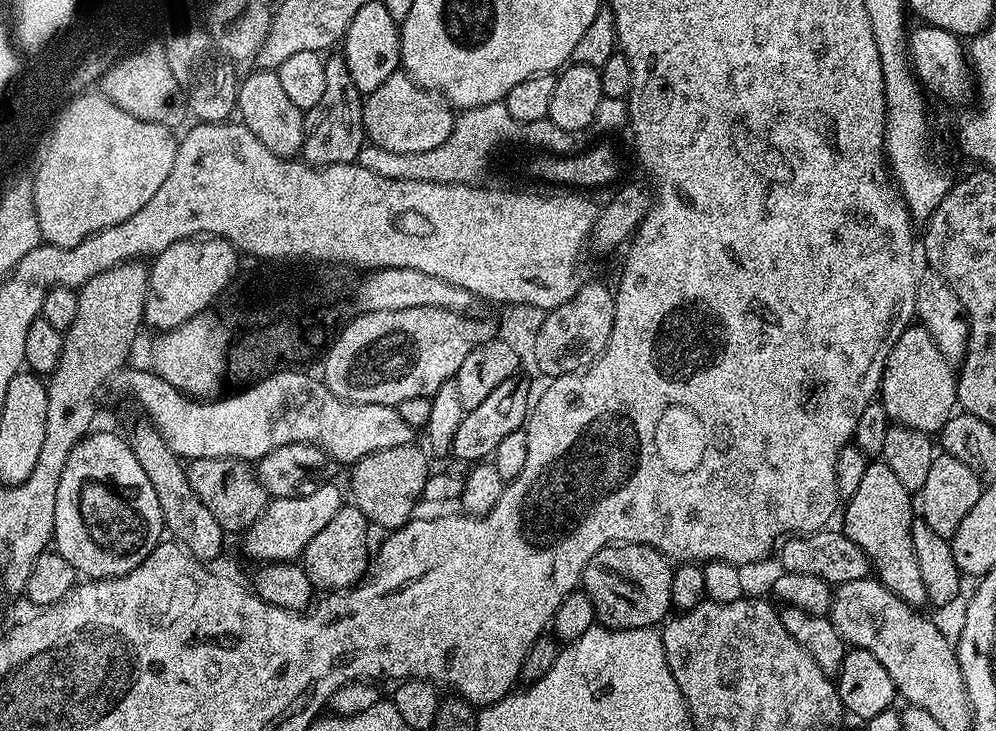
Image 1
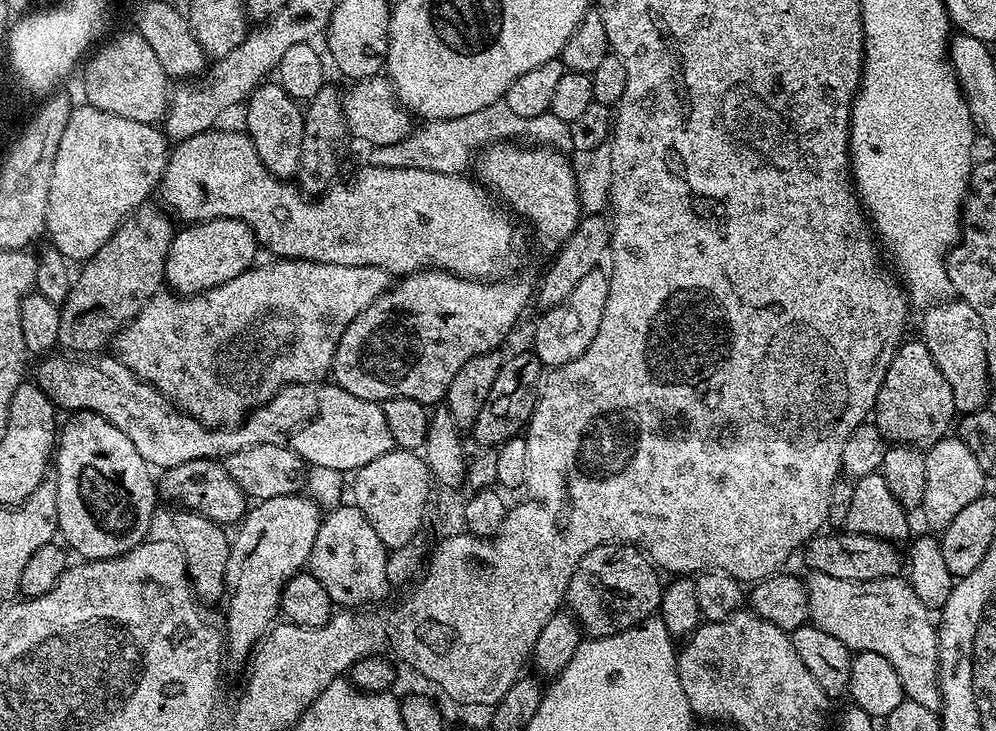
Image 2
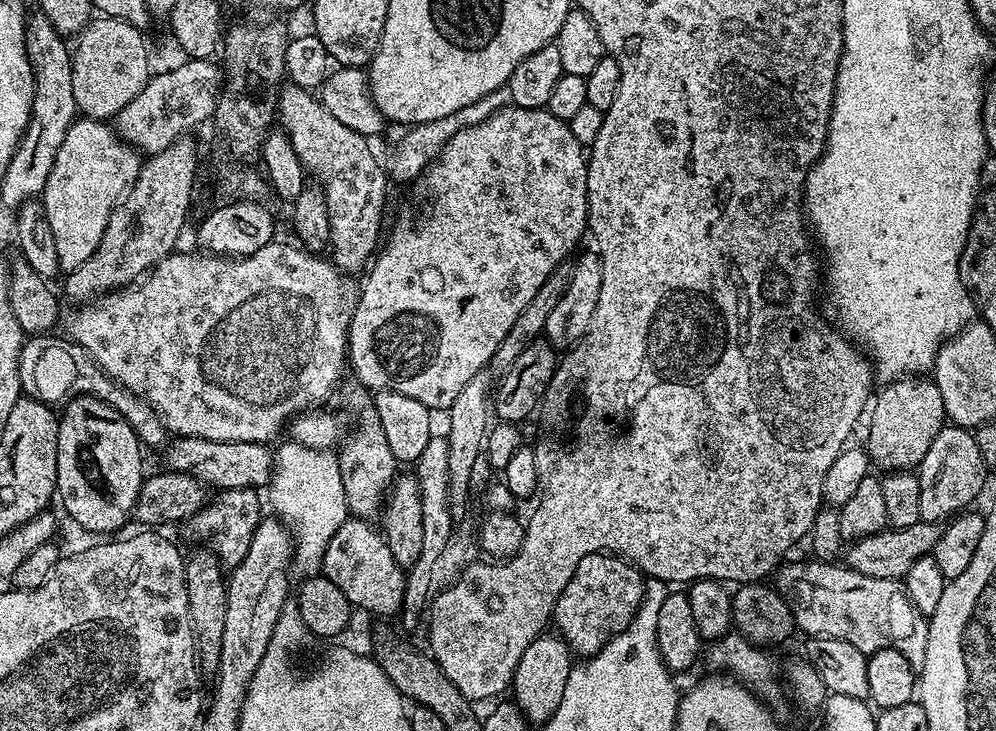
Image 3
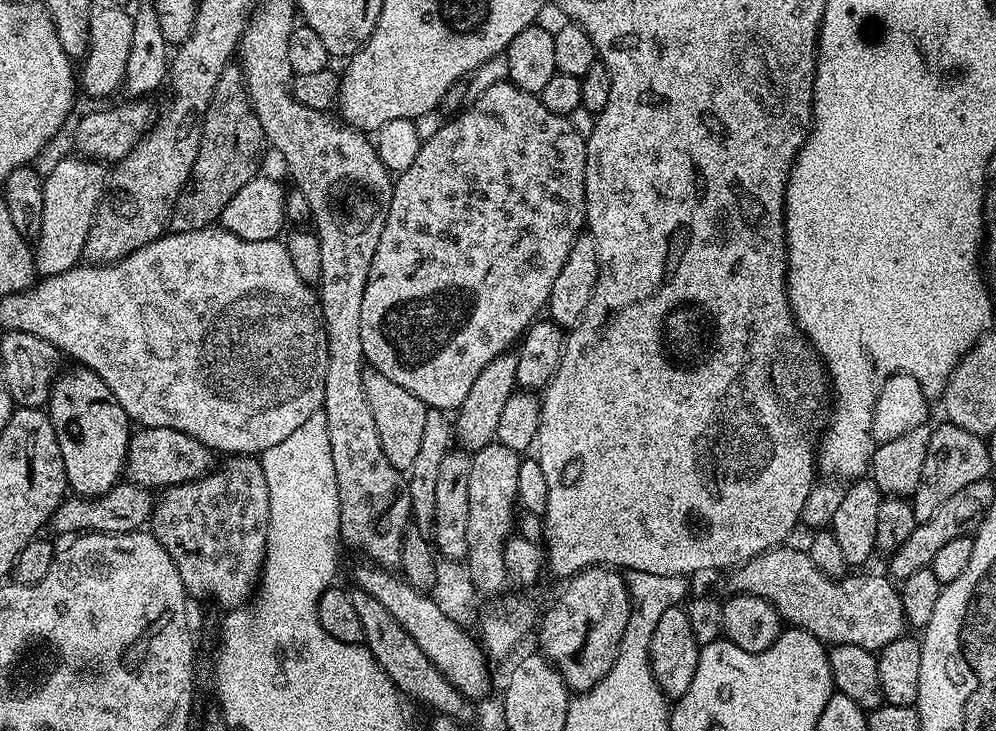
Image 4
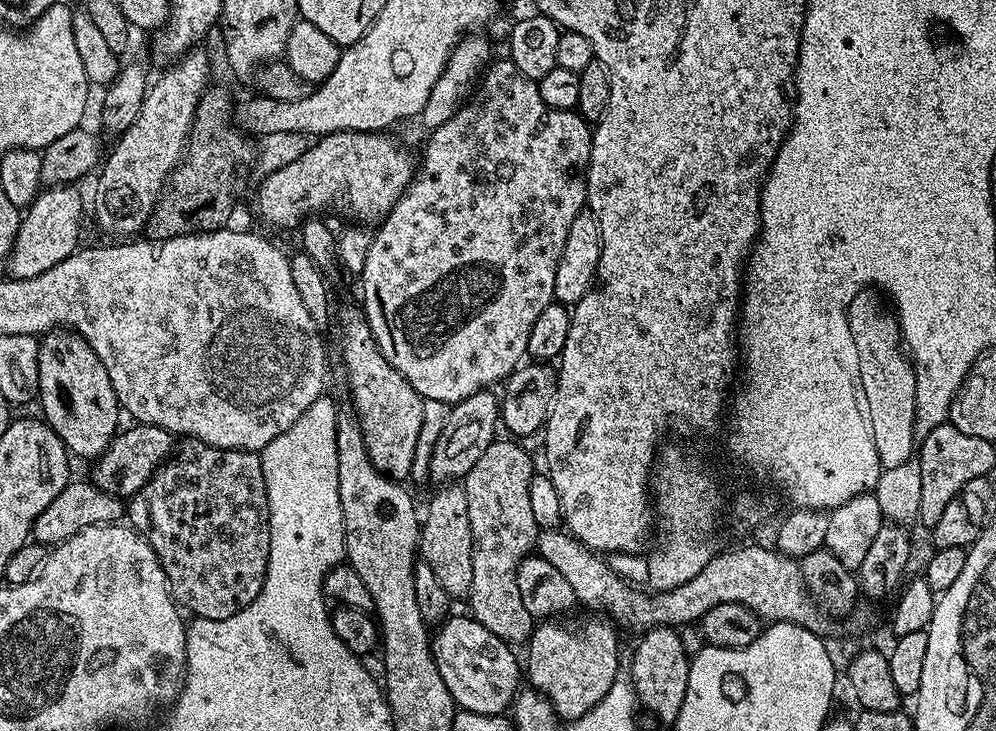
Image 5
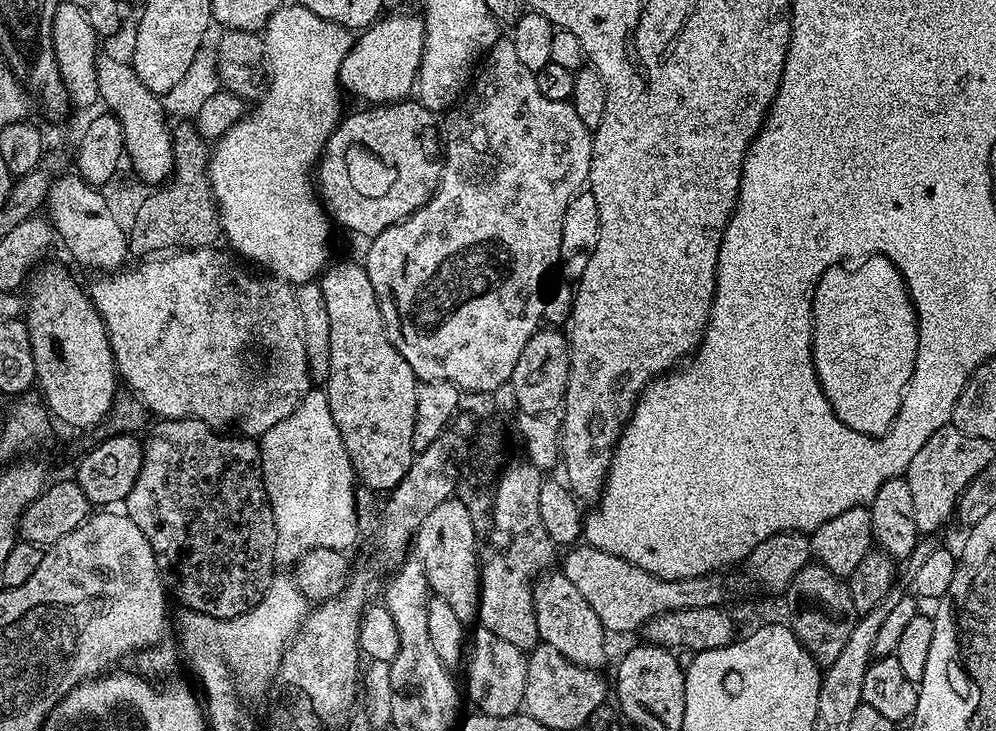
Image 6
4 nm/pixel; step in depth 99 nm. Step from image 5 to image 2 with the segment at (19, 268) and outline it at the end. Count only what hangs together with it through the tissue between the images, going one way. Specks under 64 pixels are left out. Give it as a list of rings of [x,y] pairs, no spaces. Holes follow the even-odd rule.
[[[84,102],[73,107],[72,113],[69,116],[69,121],[66,123],[66,130],[63,131],[62,140],[58,144],[58,152],[55,155],[53,164],[53,173],[50,176],[49,186],[49,202],[46,204],[46,236],[52,240],[51,247],[57,248],[58,251],[69,262],[83,262],[89,260],[94,254],[98,254],[98,250],[102,250],[102,246],[106,246],[108,239],[116,233],[120,223],[135,210],[149,199],[148,196],[157,191],[160,186],[160,181],[164,178],[164,171],[168,165],[170,155],[170,144],[166,139],[165,133],[161,131],[156,124],[143,124],[142,122],[134,122],[130,118],[118,118],[118,114],[106,114],[106,110],[98,110],[94,106],[90,106]]]

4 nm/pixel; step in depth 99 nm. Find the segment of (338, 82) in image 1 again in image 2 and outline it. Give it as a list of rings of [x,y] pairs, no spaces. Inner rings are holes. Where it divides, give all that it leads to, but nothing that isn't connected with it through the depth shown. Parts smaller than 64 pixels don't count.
[[[325,82],[322,90],[314,94],[314,98],[307,101],[303,109],[304,133],[302,134],[302,158],[298,162],[298,170],[294,177],[301,192],[309,198],[319,198],[323,192],[329,192],[333,184],[337,183],[340,172],[340,155],[344,152],[344,139],[349,139],[348,123],[344,117],[344,97],[341,89],[336,89],[332,82]]]

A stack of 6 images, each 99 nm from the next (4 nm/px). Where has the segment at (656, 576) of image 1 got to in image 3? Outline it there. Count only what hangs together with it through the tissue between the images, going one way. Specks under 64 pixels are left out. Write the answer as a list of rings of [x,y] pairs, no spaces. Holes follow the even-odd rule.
[[[595,552],[578,562],[575,574],[552,611],[554,628],[577,657],[598,654],[617,632],[626,630],[640,611],[646,577],[630,560],[611,552]]]

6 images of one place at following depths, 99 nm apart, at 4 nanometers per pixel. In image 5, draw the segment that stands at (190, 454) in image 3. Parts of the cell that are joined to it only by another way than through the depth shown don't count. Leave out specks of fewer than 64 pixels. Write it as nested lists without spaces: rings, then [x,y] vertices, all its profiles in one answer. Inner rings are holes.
[[[136,422],[131,426],[133,428],[125,427],[117,431],[116,436],[109,442],[108,449],[96,457],[91,465],[93,468],[90,479],[98,486],[98,490],[106,490],[106,494],[114,494],[121,498],[130,498],[135,492],[142,490],[142,486],[146,486],[148,479],[174,451],[173,433],[153,424]]]

